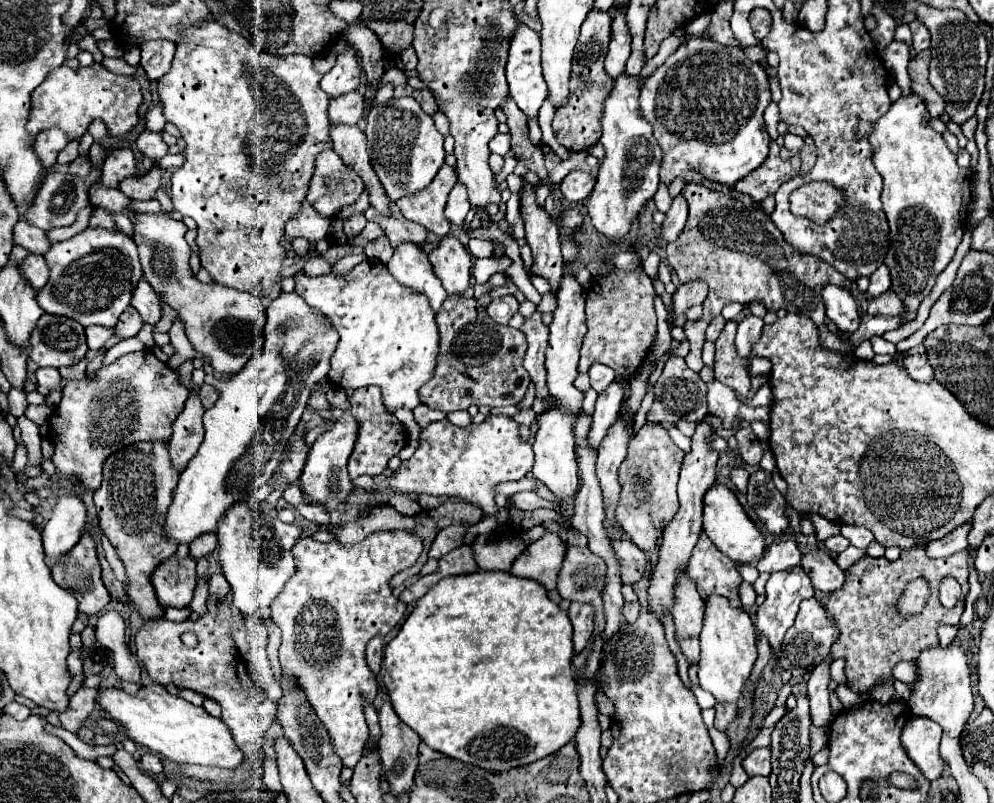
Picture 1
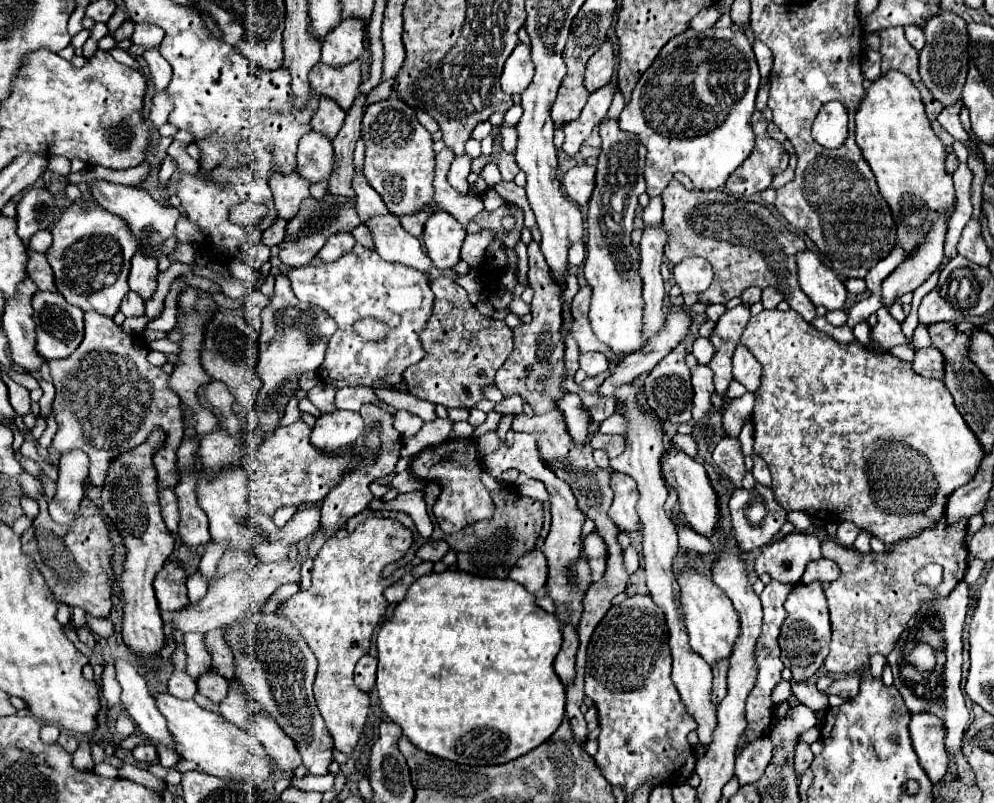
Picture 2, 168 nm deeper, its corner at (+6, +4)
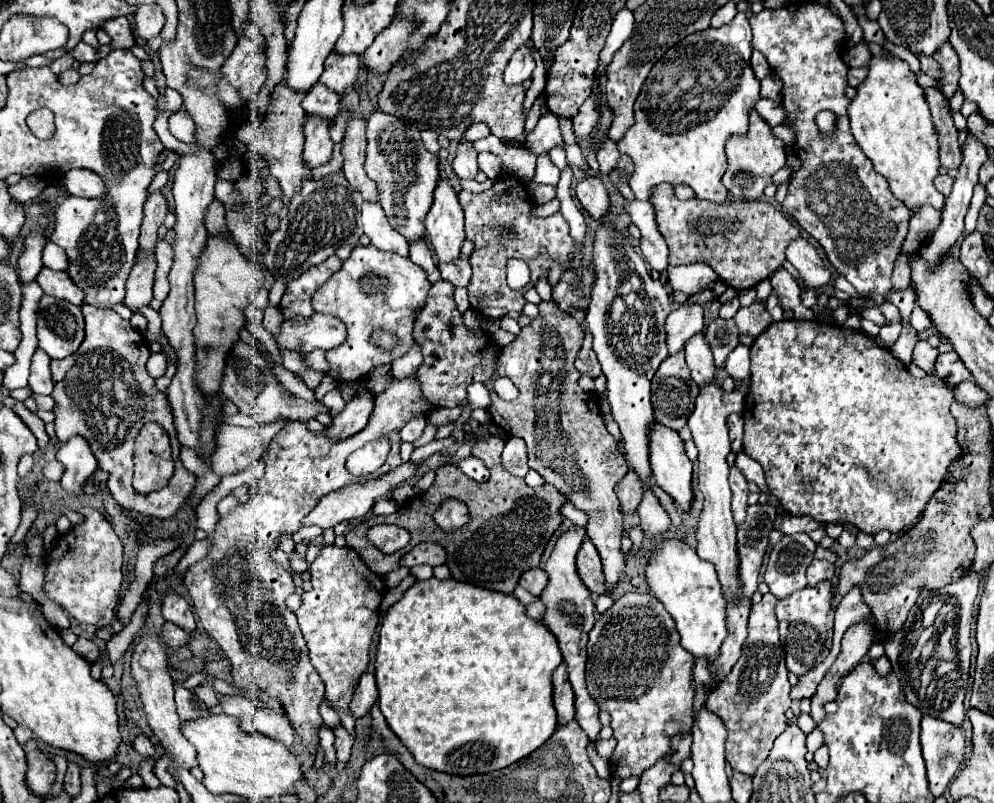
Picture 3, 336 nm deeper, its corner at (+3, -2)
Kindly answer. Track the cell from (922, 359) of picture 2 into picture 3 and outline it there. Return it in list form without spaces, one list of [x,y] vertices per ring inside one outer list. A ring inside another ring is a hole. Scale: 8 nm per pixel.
[[[955,351],[943,353],[943,355],[937,357],[933,375],[939,377],[939,379],[943,379],[943,381],[947,381],[949,387],[955,387],[961,381],[971,379],[971,373],[967,373],[965,365],[961,363],[961,359],[959,359],[959,355]]]

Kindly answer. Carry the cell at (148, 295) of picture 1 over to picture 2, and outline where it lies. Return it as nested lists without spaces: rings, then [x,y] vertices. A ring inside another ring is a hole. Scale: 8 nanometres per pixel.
[[[140,251],[132,257],[132,269],[128,277],[128,285],[132,291],[140,293],[144,299],[150,299],[156,291],[156,275],[158,275],[158,261],[152,255],[140,255]]]

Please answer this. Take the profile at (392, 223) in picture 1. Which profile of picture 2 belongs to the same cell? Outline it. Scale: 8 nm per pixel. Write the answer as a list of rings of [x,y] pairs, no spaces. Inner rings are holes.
[[[360,171],[354,173],[352,189],[356,193],[356,209],[358,209],[358,215],[362,217],[362,223],[366,223],[372,215],[386,215],[388,213],[382,197],[368,185],[368,181],[364,179],[364,175]]]

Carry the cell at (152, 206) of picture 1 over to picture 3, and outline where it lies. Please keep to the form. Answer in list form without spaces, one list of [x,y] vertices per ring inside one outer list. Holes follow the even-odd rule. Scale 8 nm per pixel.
[[[47,241],[45,249],[43,249],[43,265],[57,269],[57,271],[65,271],[67,269],[67,255],[63,253],[63,249],[59,249],[59,245]]]

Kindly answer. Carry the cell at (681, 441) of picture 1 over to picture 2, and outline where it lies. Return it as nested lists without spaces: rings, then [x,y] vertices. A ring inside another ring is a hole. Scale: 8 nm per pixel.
[[[678,433],[674,437],[674,445],[678,445],[690,457],[698,457],[698,443],[696,443],[696,439],[692,439],[692,435],[680,435]]]

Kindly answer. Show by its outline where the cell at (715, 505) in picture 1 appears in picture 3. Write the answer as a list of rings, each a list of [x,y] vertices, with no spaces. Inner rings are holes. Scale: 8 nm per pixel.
[[[655,425],[655,433],[651,433],[651,469],[655,483],[673,497],[681,511],[689,513],[693,505],[693,463],[685,455],[679,433],[665,425]]]

